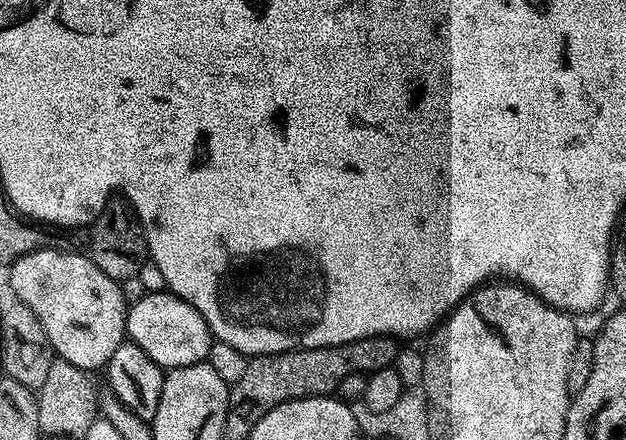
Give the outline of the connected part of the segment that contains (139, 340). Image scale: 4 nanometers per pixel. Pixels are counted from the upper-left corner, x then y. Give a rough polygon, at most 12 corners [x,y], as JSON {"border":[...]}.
{"border":[[167,289],[129,306],[126,335],[165,369],[205,362],[213,333]]}

